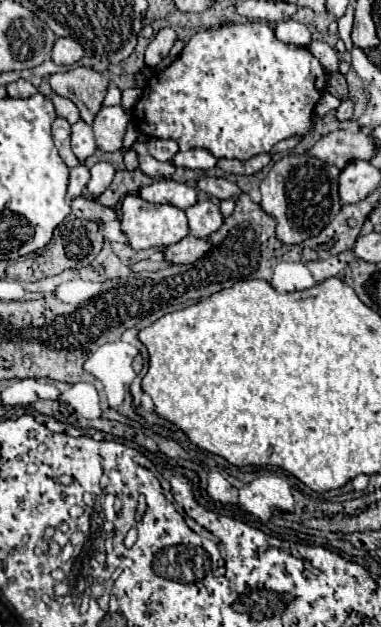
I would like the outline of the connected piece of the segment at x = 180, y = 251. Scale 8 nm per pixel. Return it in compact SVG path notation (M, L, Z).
M194 235L184 237L182 241L170 245L164 249L164 257L168 263L176 263L176 265L190 265L196 259L200 259L206 249L210 249L210 243L206 239L198 239Z

